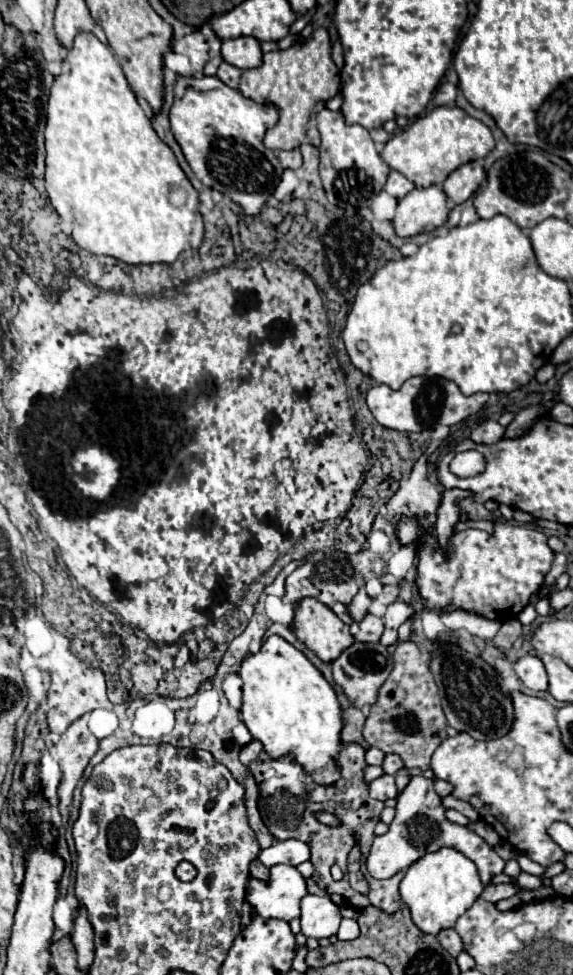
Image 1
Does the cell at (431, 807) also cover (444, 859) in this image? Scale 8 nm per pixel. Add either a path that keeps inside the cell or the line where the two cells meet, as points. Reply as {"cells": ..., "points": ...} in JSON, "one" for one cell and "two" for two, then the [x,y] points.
{"cells":"two","points":[[424,856],[427,855],[427,852],[436,852],[439,851],[439,848],[444,847],[455,848],[455,850],[459,850],[463,854]]}

